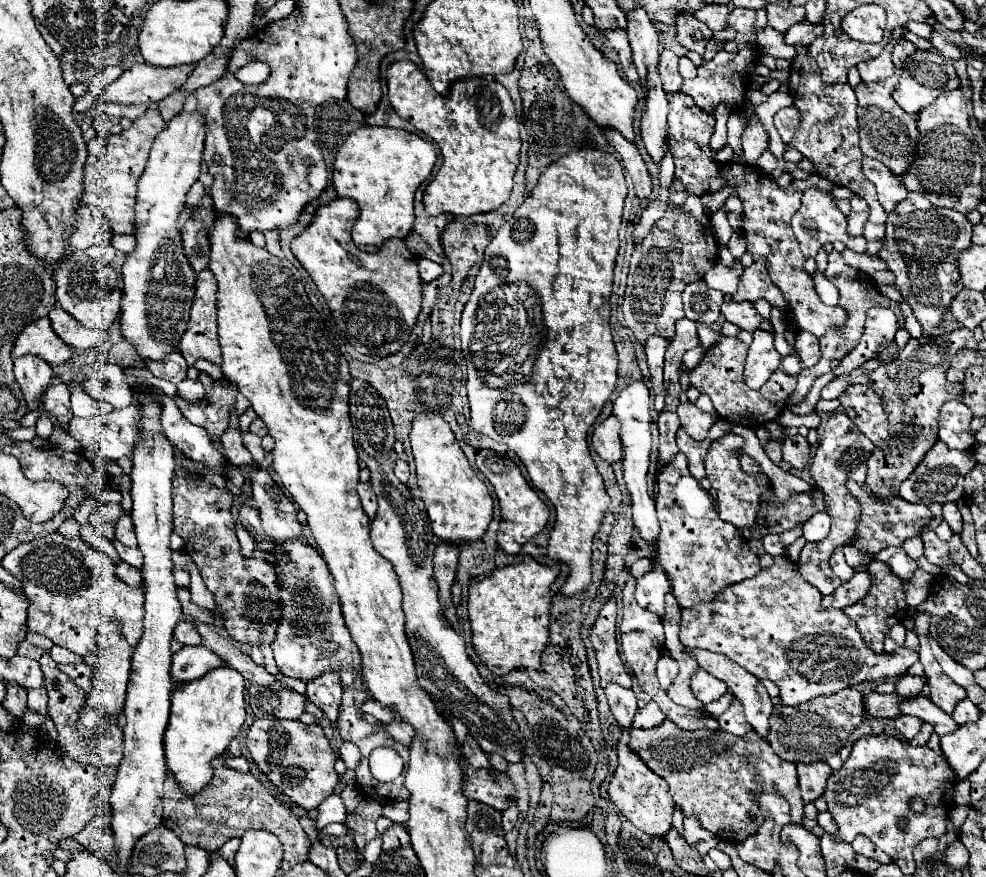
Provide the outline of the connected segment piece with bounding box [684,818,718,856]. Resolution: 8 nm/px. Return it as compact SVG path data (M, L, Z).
M696 818L684 820L684 838L686 838L686 842L688 842L692 848L696 848L702 856L706 856L708 850L718 844L718 838L716 838L714 834L710 834L708 830L700 828L700 824L696 822Z

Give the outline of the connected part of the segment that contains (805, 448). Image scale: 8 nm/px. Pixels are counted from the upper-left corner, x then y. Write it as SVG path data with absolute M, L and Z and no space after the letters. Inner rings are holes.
M792 436L784 438L782 446L782 456L786 462L790 462L794 468L804 470L810 462L810 444L804 436Z

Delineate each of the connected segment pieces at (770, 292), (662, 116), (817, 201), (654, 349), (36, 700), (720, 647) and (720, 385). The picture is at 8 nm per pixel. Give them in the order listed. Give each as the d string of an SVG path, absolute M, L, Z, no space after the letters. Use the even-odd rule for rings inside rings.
M754 262L744 270L738 284L738 292L734 294L734 300L756 302L760 298L766 300L772 308L778 308L780 312L784 312L786 318L790 318L790 308L788 308L788 302L784 300L784 294L768 278L768 266L764 266L764 262Z
M652 68L648 74L648 96L646 96L646 112L642 116L642 142L648 154L656 164L662 162L664 146L668 142L666 124L668 124L668 100L666 92L662 90L658 70Z
M810 188L810 190L804 190L802 192L802 206L800 210L792 216L792 228L794 228L794 234L800 242L800 248L802 248L802 254L806 258L814 258L816 252L826 244L826 242L836 242L836 240L842 240L848 248L856 250L856 252L866 252L866 246L868 242L864 238L850 238L846 234L846 218L844 214L836 208L834 204L834 198L830 192L822 192L822 190L816 190L816 188Z
M654 334L652 338L648 338L648 342L644 344L646 348L646 358L648 358L648 368L650 368L650 376L654 382L654 394L656 394L656 410L660 412L664 408L664 382L662 382L662 364L664 364L664 352L666 352L668 340L660 338L658 334Z
M30 690L28 692L28 708L36 714L48 714L48 696L46 690Z
M782 554L774 558L774 564L770 568L760 570L760 574L752 576L750 580L728 586L712 602L682 610L680 642L688 648L706 648L710 652L724 654L736 664L740 664L744 670L754 674L758 680L770 678L780 688L782 704L792 706L808 702L816 696L836 694L844 686L854 686L864 680L900 678L914 662L918 662L918 654L914 650L906 650L904 646L894 650L892 654L874 654L862 642L856 624L842 610L822 608L820 600L822 600L820 590L810 586L800 576L796 562L792 562L786 554Z
M722 336L718 340L718 344L714 344L710 350L706 350L702 364L696 370L692 370L688 376L690 376L690 384L694 388L698 388L698 392L708 394L712 398L714 408L720 414L720 418L724 418L732 424L760 428L762 424L774 420L782 412L786 398L796 388L796 378L788 376L782 370L776 370L760 390L752 390L746 386L744 374L742 374L744 372L744 358L746 358L746 344L742 344L736 338Z

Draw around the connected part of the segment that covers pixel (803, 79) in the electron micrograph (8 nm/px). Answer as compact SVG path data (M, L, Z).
M794 46L796 58L790 68L790 82L788 90L794 98L796 108L802 114L802 124L798 126L792 142L788 148L800 150L808 160L812 160L816 172L830 180L832 184L850 188L856 196L864 198L870 206L870 218L864 228L866 240L880 240L884 238L886 226L886 212L882 210L874 186L864 178L862 166L862 150L858 148L858 124L856 124L856 94L850 84L826 84L820 80L820 68L812 68L812 56L808 46Z

